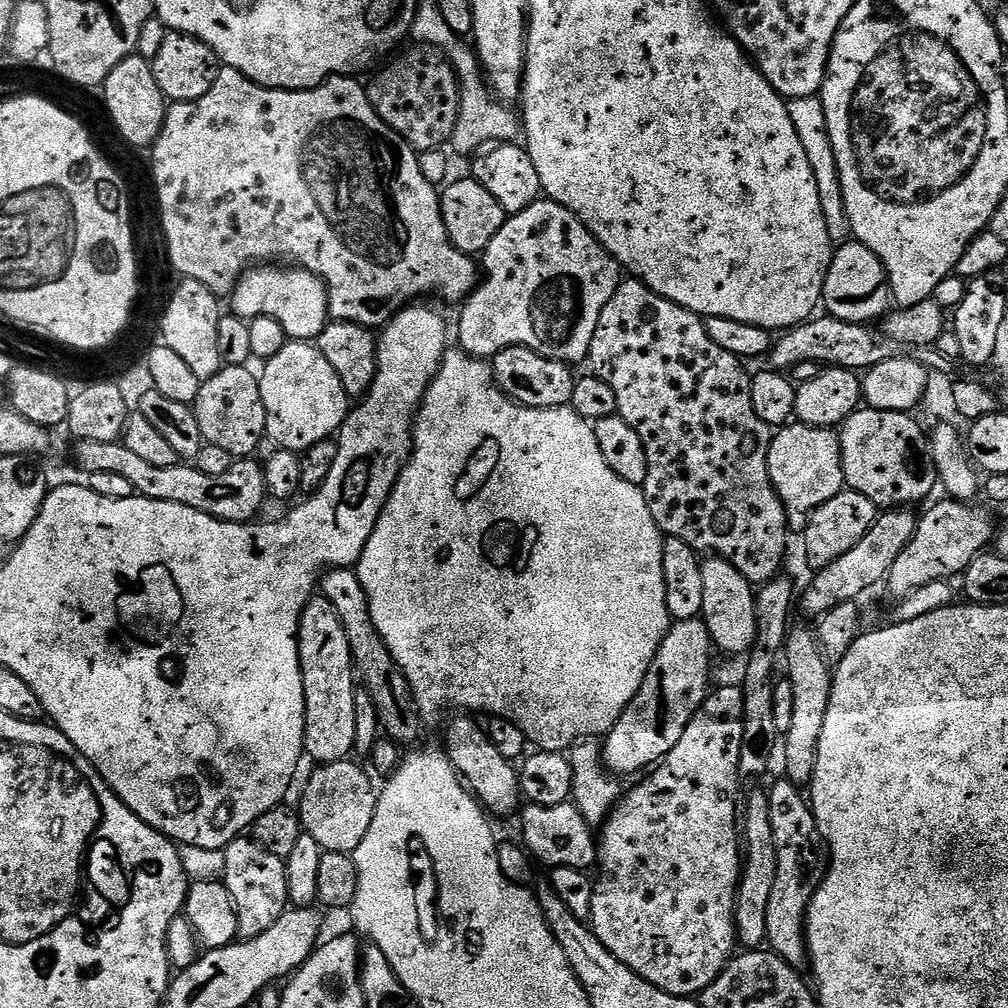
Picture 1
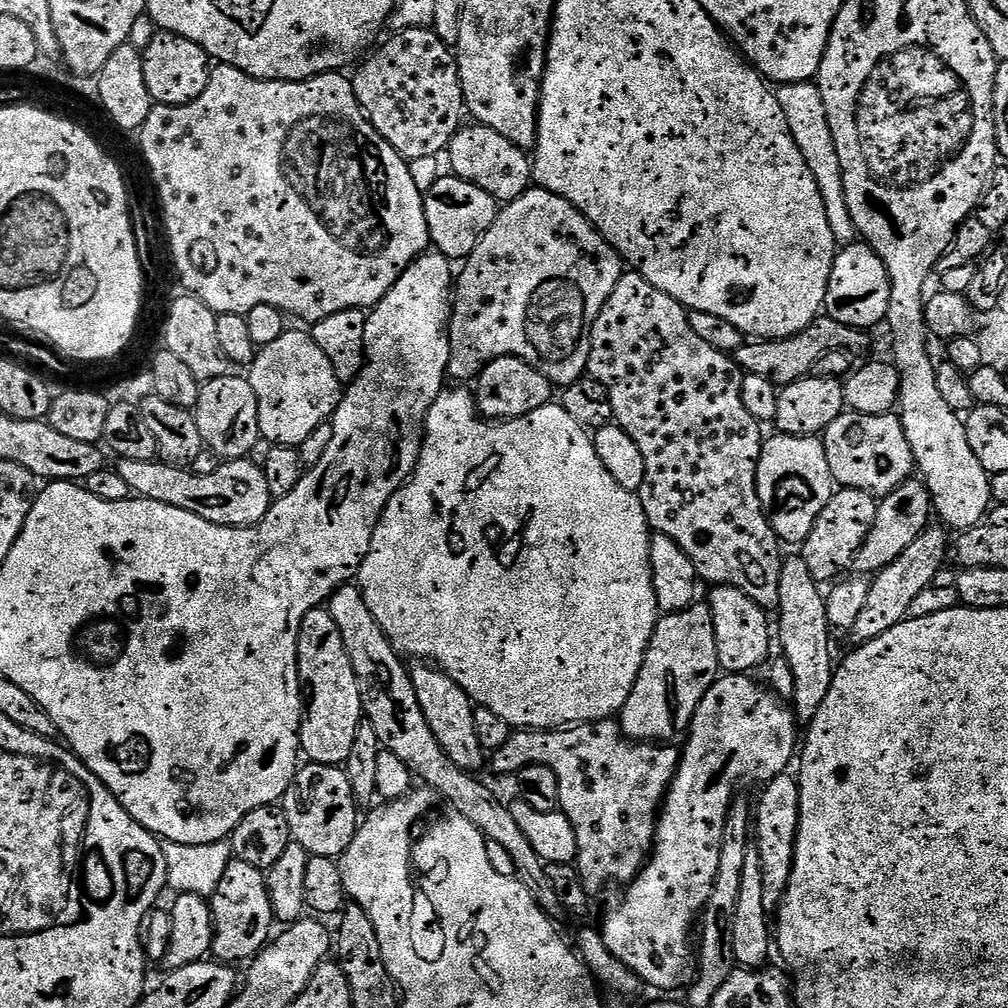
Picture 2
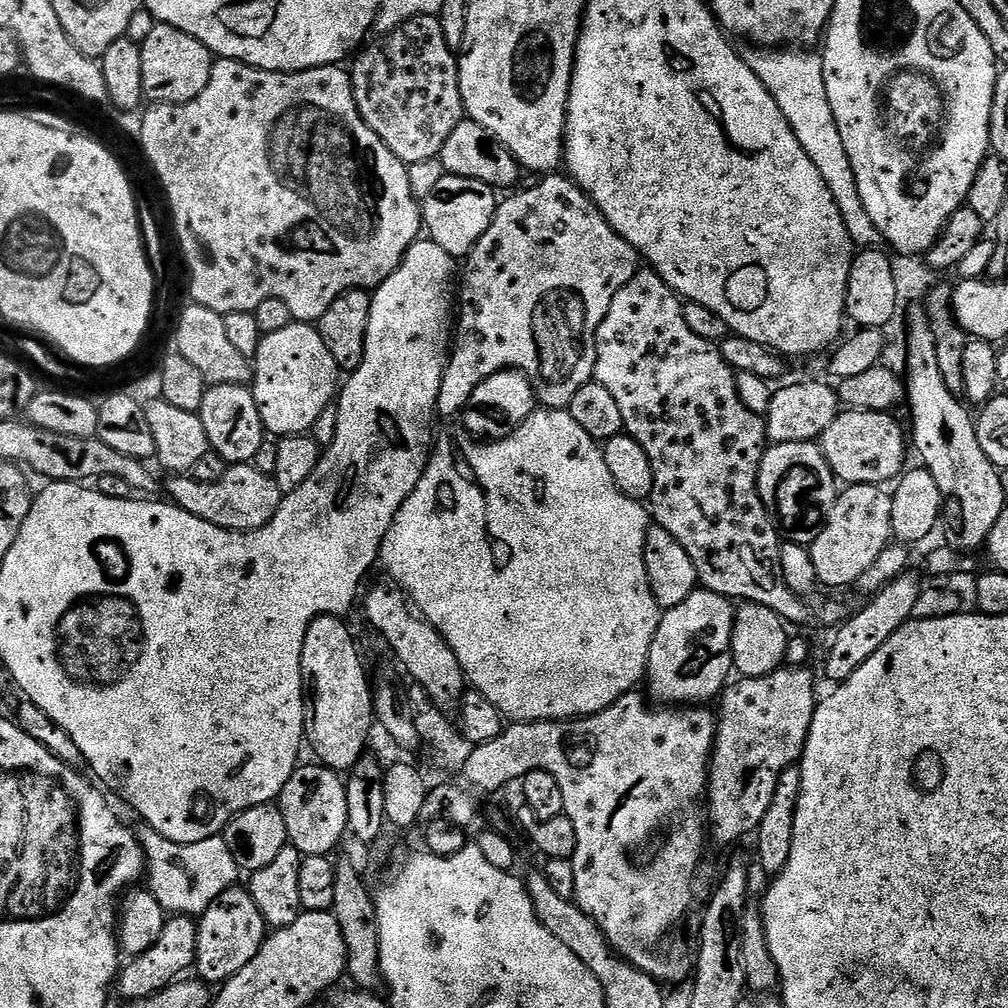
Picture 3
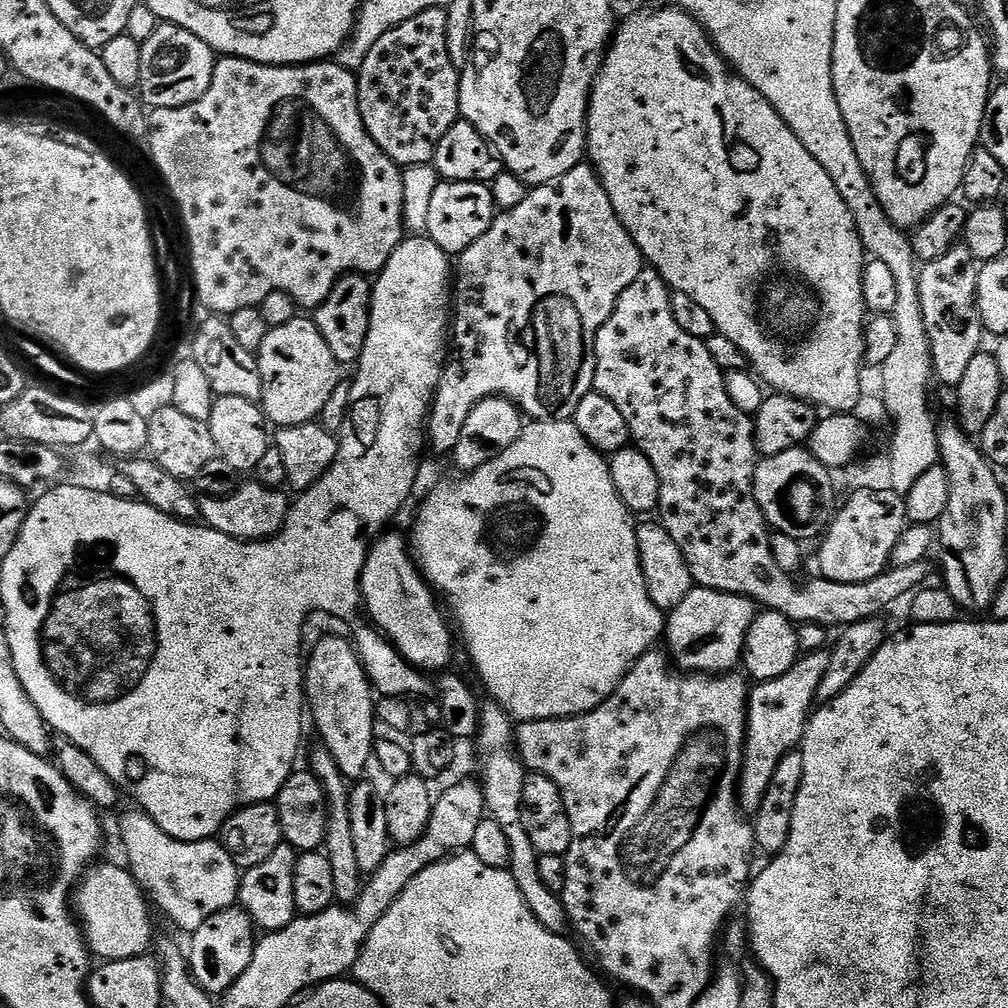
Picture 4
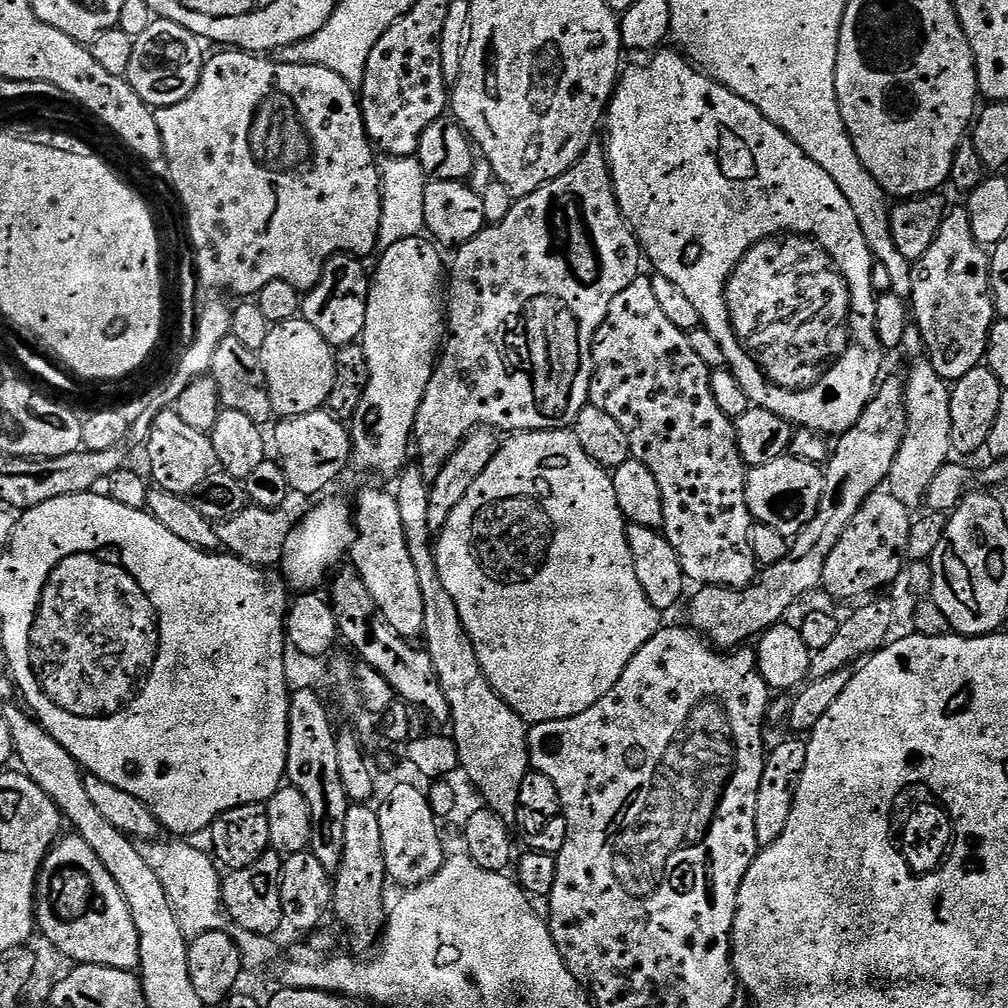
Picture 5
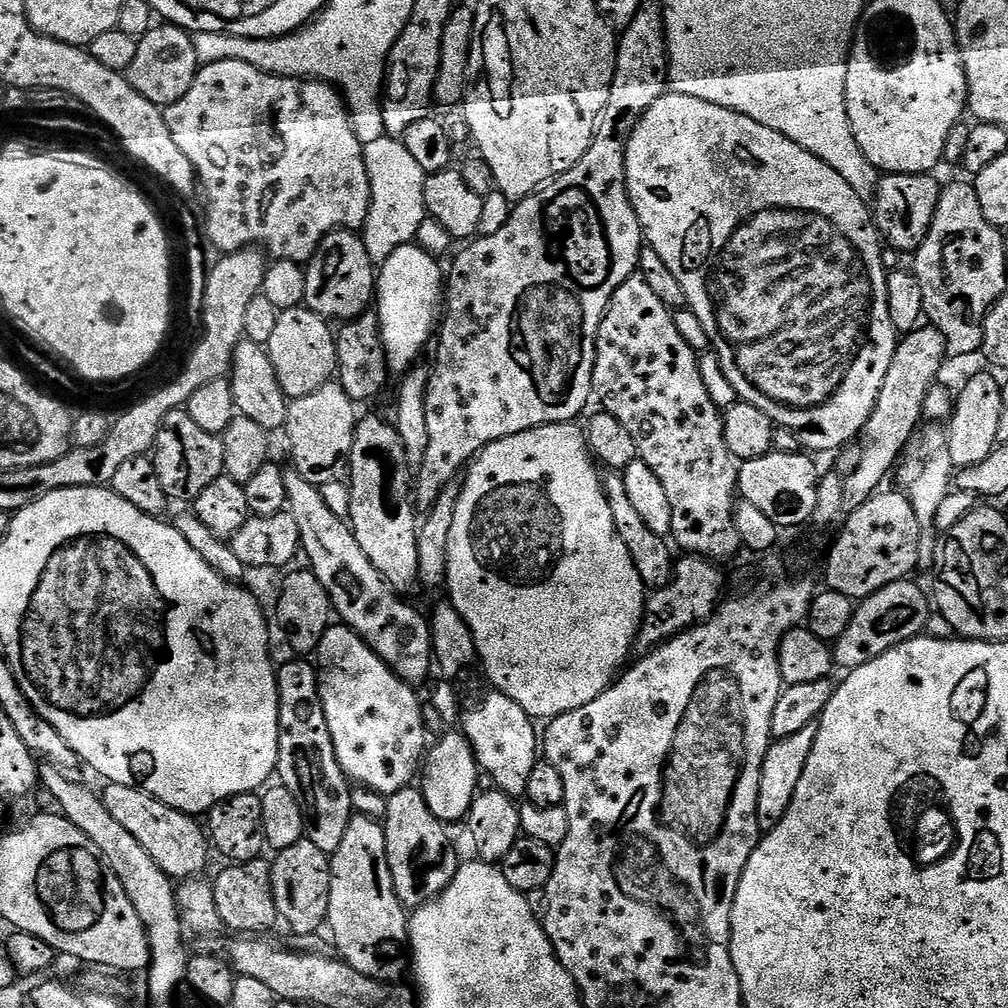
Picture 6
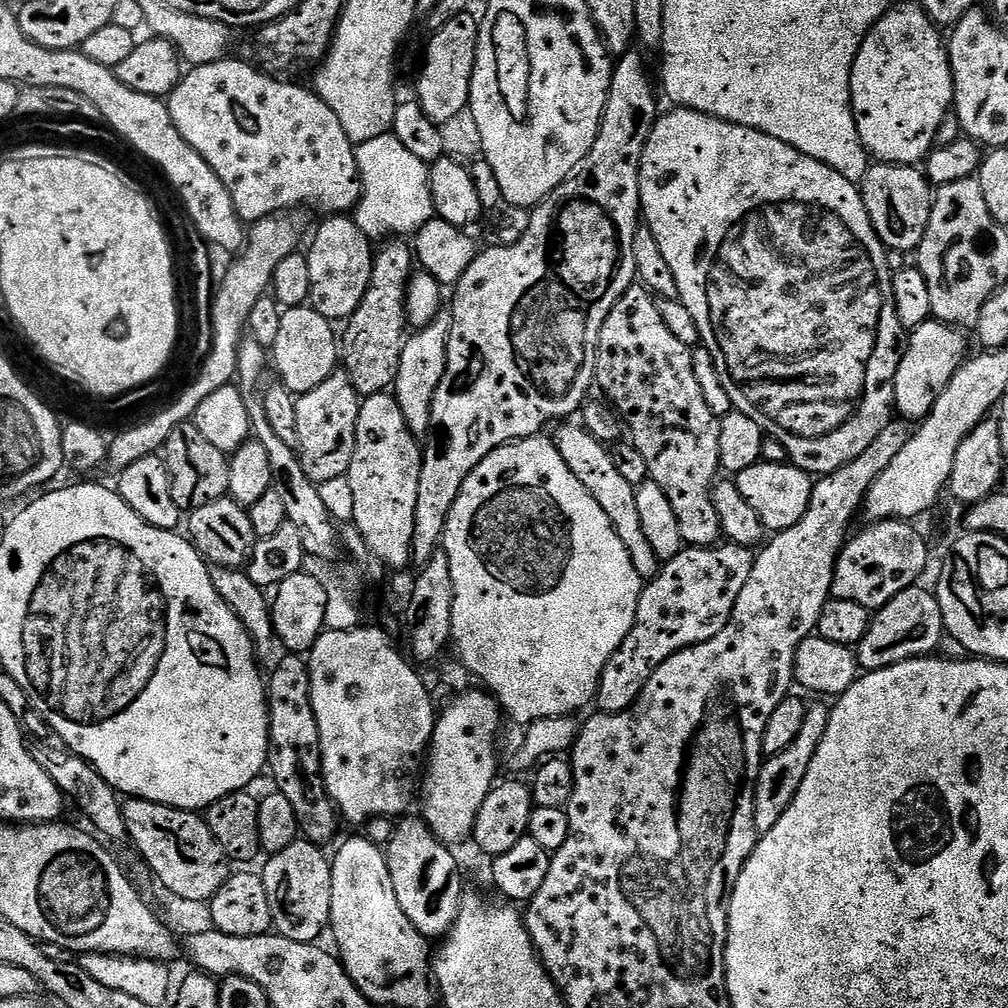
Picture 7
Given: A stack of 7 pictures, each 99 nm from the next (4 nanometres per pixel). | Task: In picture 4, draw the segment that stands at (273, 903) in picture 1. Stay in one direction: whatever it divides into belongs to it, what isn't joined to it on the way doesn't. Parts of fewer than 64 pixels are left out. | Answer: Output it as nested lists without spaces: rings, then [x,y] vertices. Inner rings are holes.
[[[239,906],[223,909],[207,918],[196,932],[191,933],[192,945],[186,948],[188,967],[192,970],[196,985],[213,998],[223,997],[230,986],[234,986],[234,982],[246,974],[250,958],[254,958],[257,939],[257,929]]]

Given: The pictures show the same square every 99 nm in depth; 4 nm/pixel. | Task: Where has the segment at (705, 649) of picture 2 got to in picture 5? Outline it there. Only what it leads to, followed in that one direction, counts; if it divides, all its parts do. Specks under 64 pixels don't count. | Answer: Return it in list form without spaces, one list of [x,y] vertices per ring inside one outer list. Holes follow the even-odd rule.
[[[892,376],[881,379],[876,394],[862,410],[862,418],[854,422],[854,426],[848,432],[843,433],[835,441],[834,451],[826,461],[824,474],[824,497],[810,522],[794,538],[790,551],[786,558],[769,563],[768,568],[759,573],[758,579],[744,588],[722,588],[718,584],[709,584],[699,589],[700,593],[692,600],[691,627],[703,634],[717,649],[735,650],[747,645],[753,638],[759,637],[770,626],[781,623],[784,616],[807,592],[812,592],[822,584],[822,570],[826,570],[826,558],[830,558],[830,550],[838,546],[838,538],[842,538],[842,530],[850,526],[854,514],[870,498],[872,492],[877,491],[887,481],[890,474],[890,466],[894,466],[894,458],[898,454],[898,446],[902,446],[902,438],[906,438],[906,426],[908,415],[904,405],[904,380],[901,377]]]

